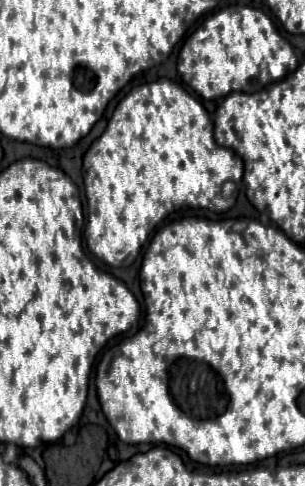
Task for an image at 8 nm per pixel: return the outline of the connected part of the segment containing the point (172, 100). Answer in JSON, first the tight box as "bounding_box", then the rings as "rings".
{"bounding_box":[83,79,243,267],"rings":[[[159,79],[159,81],[153,81],[153,83],[145,83],[145,85],[137,85],[133,87],[115,107],[103,135],[99,139],[95,139],[91,143],[91,147],[87,149],[85,157],[83,157],[83,169],[85,169],[85,177],[83,177],[83,183],[85,183],[85,195],[87,195],[87,227],[85,227],[85,241],[87,241],[87,247],[89,251],[99,257],[101,261],[105,261],[107,265],[113,265],[113,267],[127,267],[131,265],[137,255],[141,253],[143,245],[147,243],[149,235],[153,233],[153,229],[157,227],[157,223],[161,223],[169,213],[173,211],[181,211],[181,209],[211,209],[215,213],[221,213],[225,209],[229,209],[233,203],[235,203],[235,197],[229,197],[225,199],[221,195],[221,187],[225,181],[233,181],[233,183],[239,183],[241,177],[243,177],[243,161],[239,159],[239,155],[235,155],[235,151],[231,149],[225,149],[225,147],[219,147],[215,143],[215,137],[213,137],[213,123],[205,111],[205,107],[193,97],[189,95],[181,85],[169,81],[169,79]]]}

